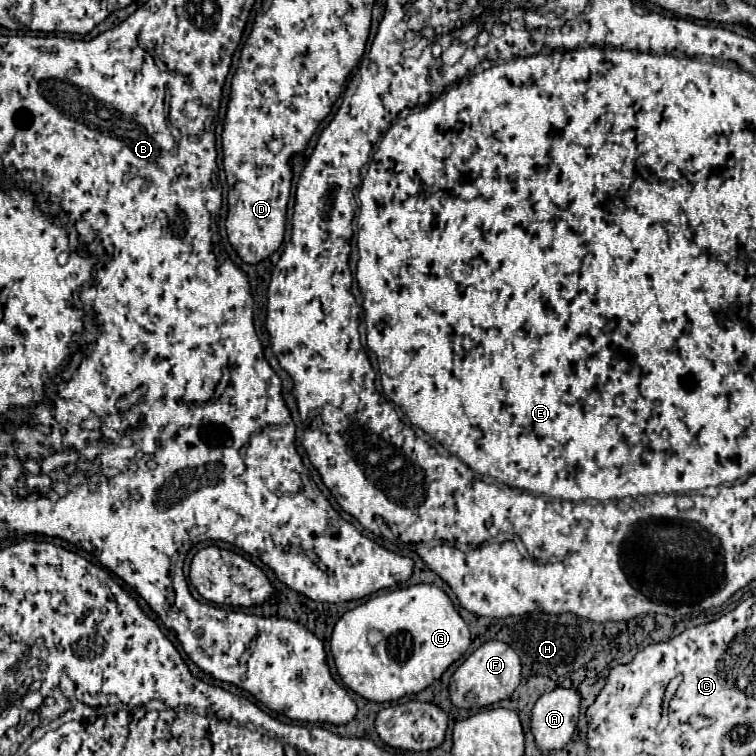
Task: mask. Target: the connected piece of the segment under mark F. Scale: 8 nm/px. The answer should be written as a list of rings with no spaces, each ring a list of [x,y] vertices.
[[[489,641],[483,643],[477,651],[473,651],[453,673],[449,683],[451,703],[461,709],[477,709],[477,705],[489,707],[507,699],[521,681],[521,659],[519,655],[503,641]]]

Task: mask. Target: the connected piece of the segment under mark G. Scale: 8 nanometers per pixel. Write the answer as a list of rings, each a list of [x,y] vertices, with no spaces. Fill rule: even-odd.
[[[409,585],[409,587],[399,587],[397,591],[389,591],[383,595],[371,597],[367,603],[347,611],[333,629],[331,635],[331,653],[333,661],[337,667],[337,673],[341,675],[343,683],[355,691],[357,695],[385,703],[385,701],[397,701],[405,695],[413,695],[429,687],[433,681],[437,681],[451,663],[463,657],[463,653],[471,645],[471,635],[467,623],[461,619],[459,611],[455,609],[453,601],[445,591],[441,591],[435,585]],[[371,629],[377,629],[383,633],[385,641],[375,645],[375,649],[367,643],[367,633]]]

